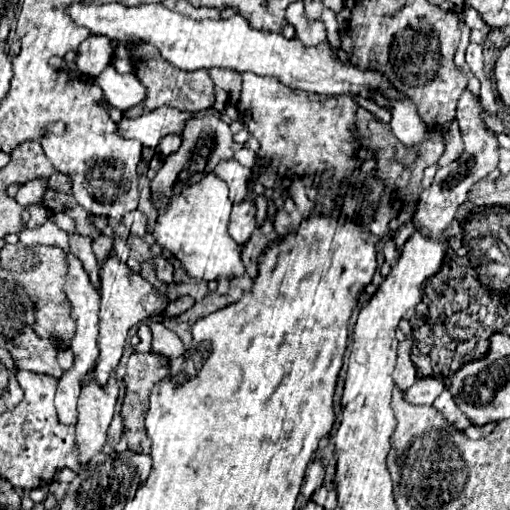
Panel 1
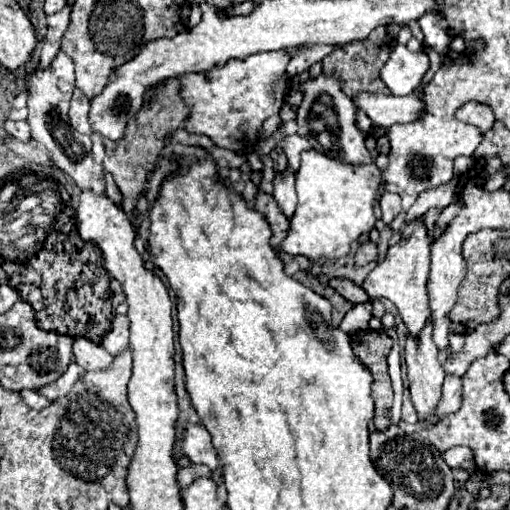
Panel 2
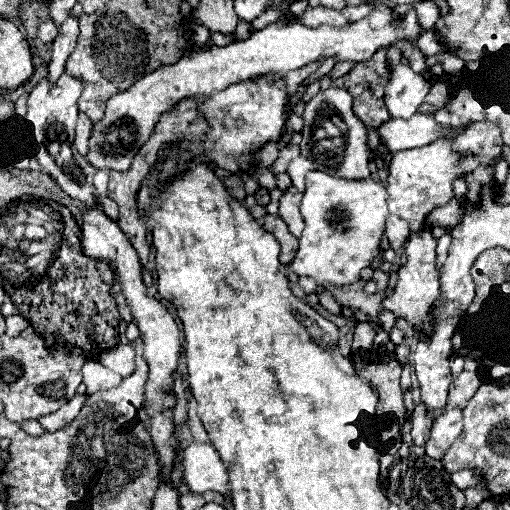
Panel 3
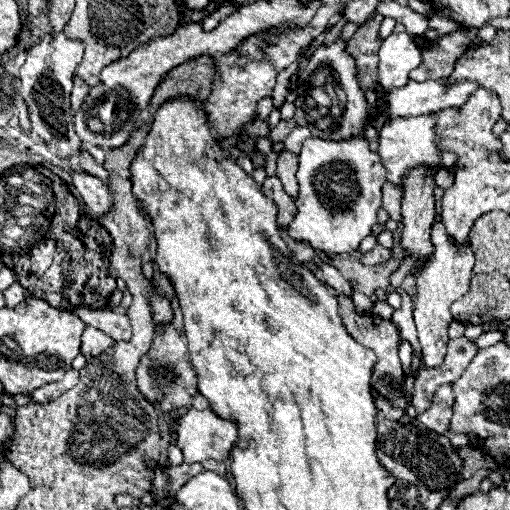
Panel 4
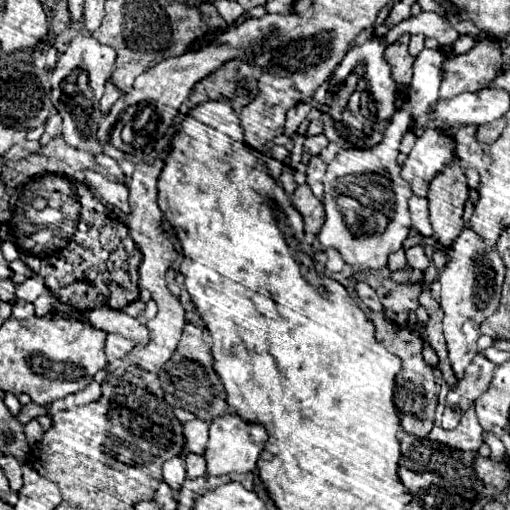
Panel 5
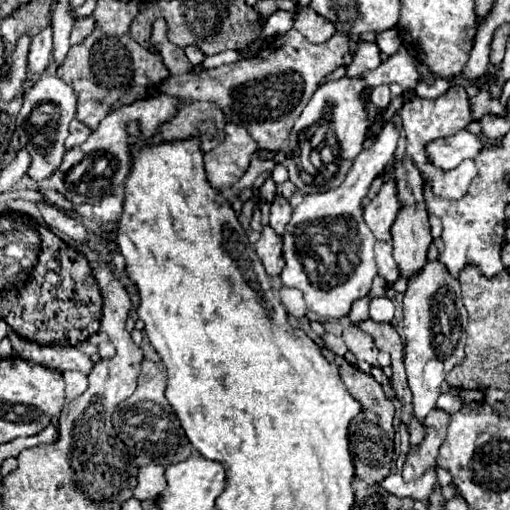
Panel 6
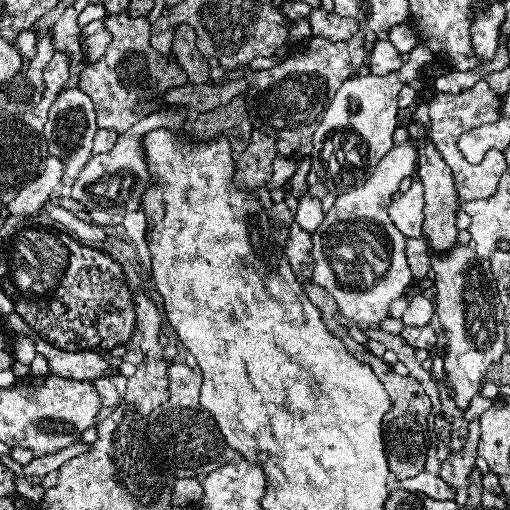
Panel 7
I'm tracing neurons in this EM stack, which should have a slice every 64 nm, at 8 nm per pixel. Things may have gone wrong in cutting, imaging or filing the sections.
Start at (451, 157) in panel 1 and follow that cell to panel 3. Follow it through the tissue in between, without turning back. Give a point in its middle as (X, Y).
(84, 124)

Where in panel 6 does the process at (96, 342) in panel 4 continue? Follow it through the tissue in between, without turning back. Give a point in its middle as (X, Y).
(77, 384)

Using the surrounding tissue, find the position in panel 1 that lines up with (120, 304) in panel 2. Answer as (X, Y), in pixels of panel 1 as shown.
(402, 332)

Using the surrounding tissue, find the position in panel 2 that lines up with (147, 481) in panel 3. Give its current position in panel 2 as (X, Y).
(137, 455)

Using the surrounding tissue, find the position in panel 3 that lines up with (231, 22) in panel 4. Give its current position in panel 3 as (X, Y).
(236, 54)

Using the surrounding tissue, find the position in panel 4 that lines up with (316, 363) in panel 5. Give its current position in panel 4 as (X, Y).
(290, 351)

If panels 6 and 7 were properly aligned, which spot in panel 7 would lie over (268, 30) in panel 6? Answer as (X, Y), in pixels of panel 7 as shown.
(289, 33)

